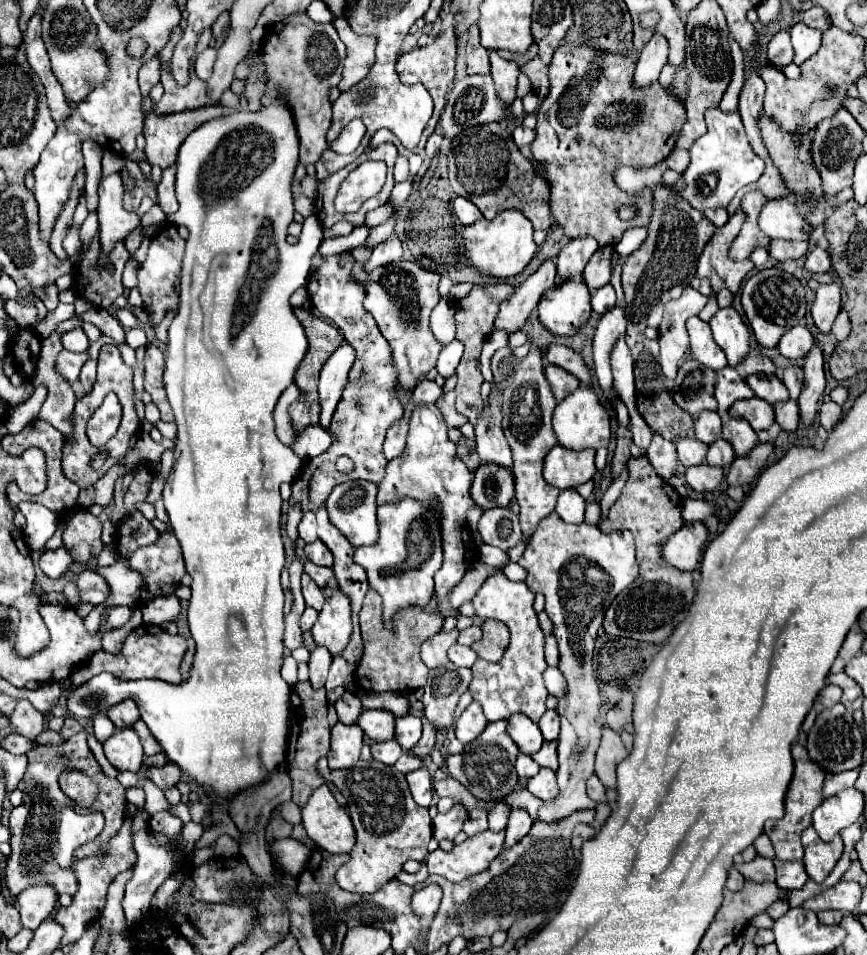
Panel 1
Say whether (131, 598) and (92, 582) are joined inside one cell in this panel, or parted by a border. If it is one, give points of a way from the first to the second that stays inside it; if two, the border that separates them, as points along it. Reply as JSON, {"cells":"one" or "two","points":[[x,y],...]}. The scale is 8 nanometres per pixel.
{"cells":"two","points":[[92,567],[92,569],[96,571],[98,575],[101,575],[107,581],[109,587],[109,595],[104,604]]}

